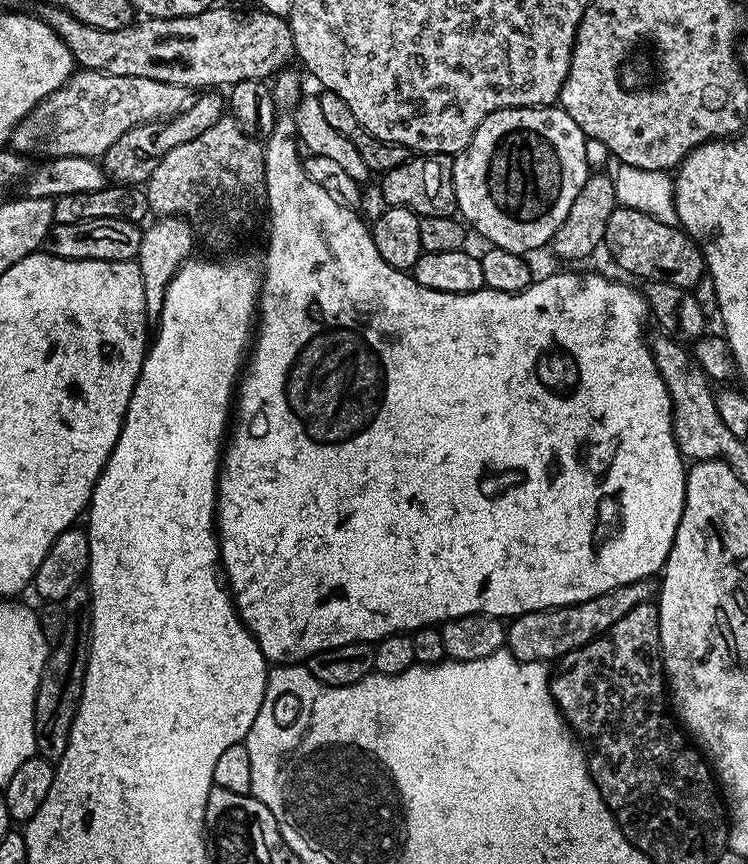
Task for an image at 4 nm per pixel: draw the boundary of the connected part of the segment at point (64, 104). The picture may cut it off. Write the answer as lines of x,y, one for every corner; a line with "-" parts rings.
87,70
73,71
68,77
68,83
64,84
58,90
54,90
54,94
50,94
45,100
41,100
39,104
35,104
24,117
16,124
16,129
12,132
10,148
13,152
19,152
25,157
40,156
36,158
51,158
54,156
90,156
93,158
103,157
106,150
110,150
110,146
114,146
114,142
118,142
118,138
122,138
122,134
126,134
126,130
130,130
136,124
150,124
157,120
167,120
170,116
175,116
177,112
187,108
190,103
189,89
183,88
180,84
167,84
166,82
158,82
154,78
134,78
133,76
112,76
108,72
89,72

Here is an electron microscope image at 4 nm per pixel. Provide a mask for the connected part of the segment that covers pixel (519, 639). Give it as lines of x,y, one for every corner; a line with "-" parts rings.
651,579
630,582
626,586
618,586
614,590
610,590
606,594
598,594
581,604
569,604
567,608
550,608
546,612
527,612
517,616
506,628
507,651
520,660
559,661
561,656
604,635
610,630
610,626
614,626
614,622
618,622
618,618
626,618
626,614
630,614
630,610
634,610
634,606
649,603
654,596
654,584
652,583

